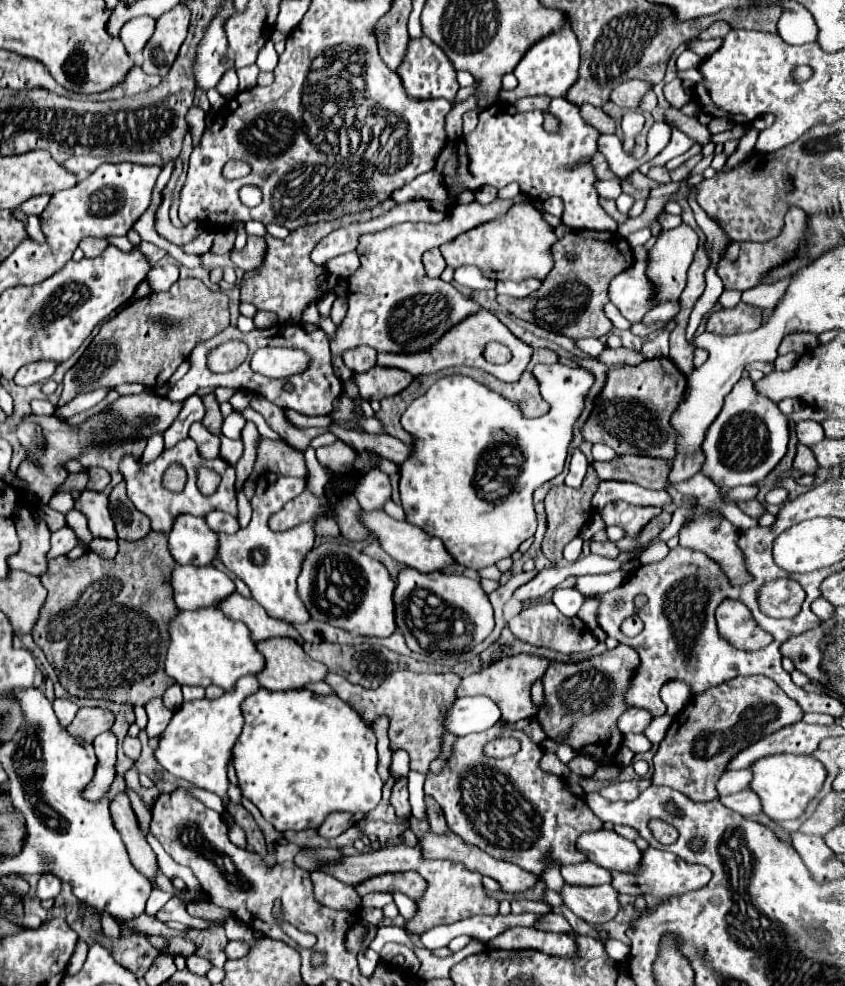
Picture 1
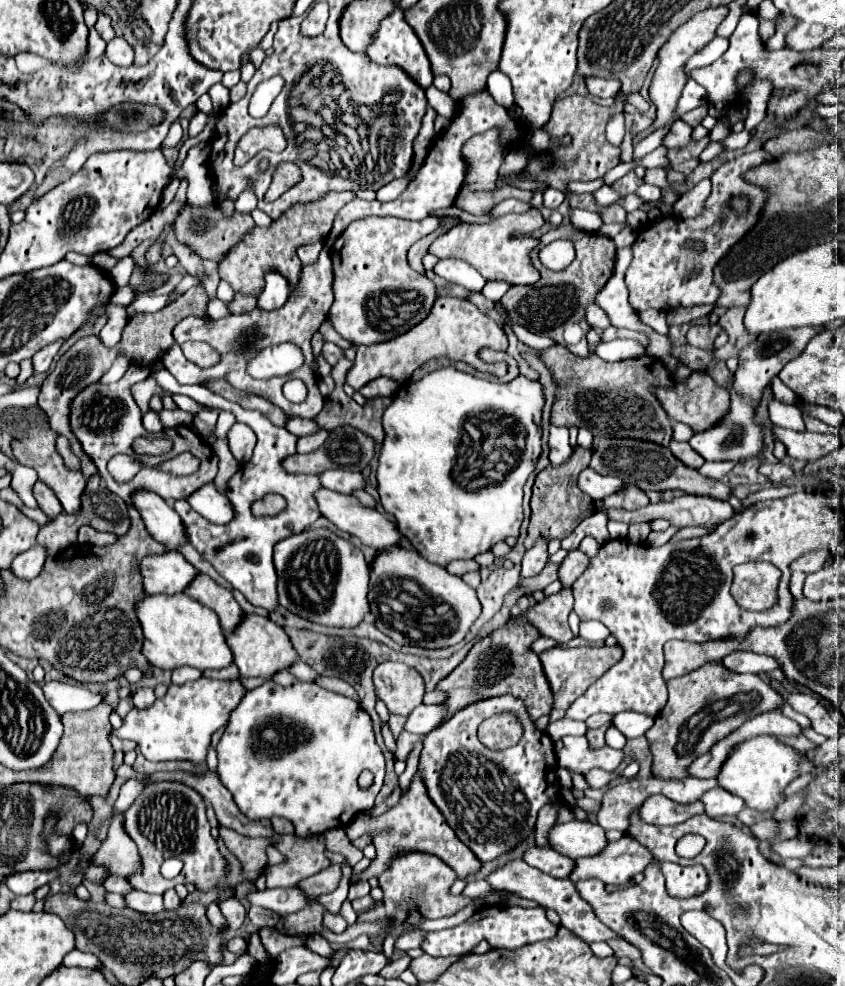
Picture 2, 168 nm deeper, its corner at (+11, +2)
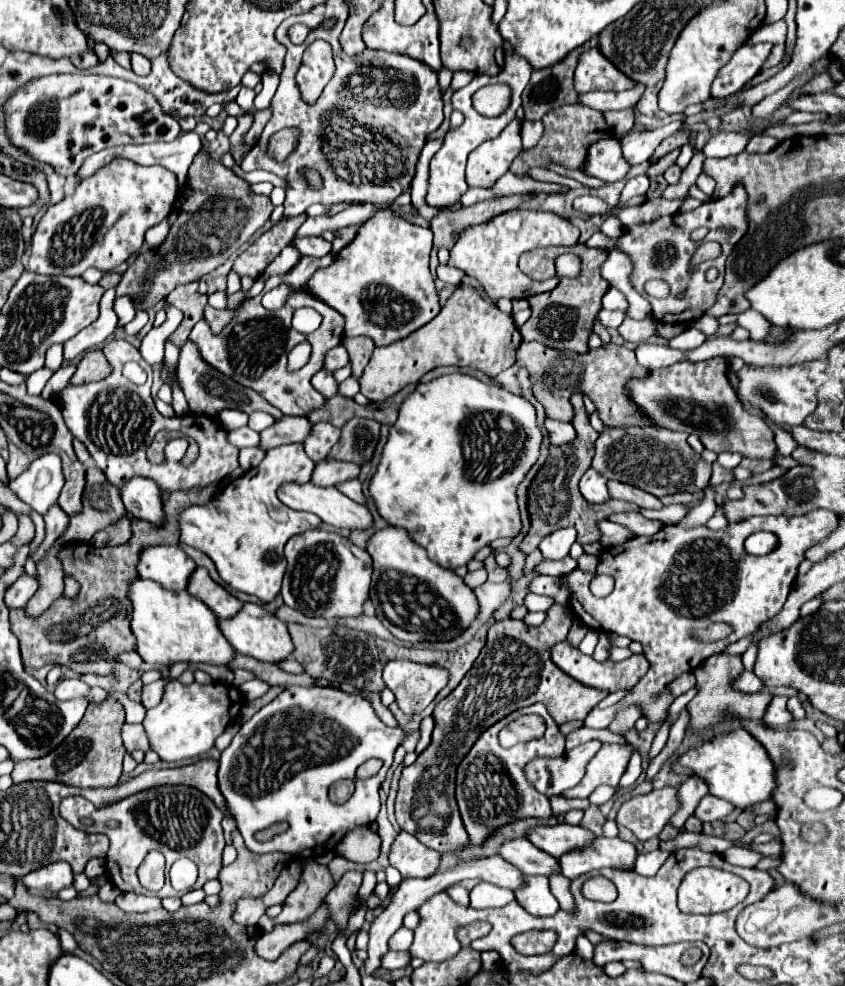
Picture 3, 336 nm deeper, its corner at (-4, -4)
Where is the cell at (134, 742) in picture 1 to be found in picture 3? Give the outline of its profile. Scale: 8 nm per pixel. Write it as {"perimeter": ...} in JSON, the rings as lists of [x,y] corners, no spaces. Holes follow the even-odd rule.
{"perimeter":[[[125,724],[123,726],[123,744],[125,744],[127,752],[133,752],[133,750],[147,752],[149,742],[147,742],[147,736],[143,734],[143,726],[141,724]]]}

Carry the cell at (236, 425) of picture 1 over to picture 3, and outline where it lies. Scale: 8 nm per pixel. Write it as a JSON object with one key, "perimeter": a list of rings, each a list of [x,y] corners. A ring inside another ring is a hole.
{"perimeter":[[[223,410],[219,412],[221,416],[221,424],[225,430],[235,430],[241,426],[247,426],[247,414],[239,412],[239,410]]]}

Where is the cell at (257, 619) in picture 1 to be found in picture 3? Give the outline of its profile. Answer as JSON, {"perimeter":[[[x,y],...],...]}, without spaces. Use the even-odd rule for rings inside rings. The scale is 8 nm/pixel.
{"perimeter":[[[197,568],[195,576],[191,576],[191,582],[187,586],[187,592],[199,600],[203,600],[221,620],[233,618],[241,608],[243,602],[235,596],[231,596],[223,586],[219,586],[205,568]]]}

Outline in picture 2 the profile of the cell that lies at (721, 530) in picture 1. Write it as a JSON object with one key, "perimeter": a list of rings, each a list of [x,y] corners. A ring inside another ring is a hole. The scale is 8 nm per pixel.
{"perimeter":[[[684,494],[680,498],[674,498],[670,502],[658,502],[648,504],[636,512],[624,512],[618,508],[612,508],[612,512],[606,512],[608,520],[616,522],[650,522],[654,518],[668,518],[672,526],[714,526],[730,516],[734,516],[734,508],[716,498],[708,496],[692,496]]]}

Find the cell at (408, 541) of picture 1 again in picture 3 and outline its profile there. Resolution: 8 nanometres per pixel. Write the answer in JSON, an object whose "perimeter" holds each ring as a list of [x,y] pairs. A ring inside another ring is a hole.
{"perimeter":[[[307,482],[305,486],[297,486],[297,484],[287,484],[287,486],[281,486],[279,490],[279,500],[287,506],[291,506],[293,510],[305,510],[305,512],[313,512],[317,514],[323,522],[335,526],[335,528],[341,528],[341,530],[367,530],[367,528],[373,528],[373,516],[369,512],[367,506],[363,504],[357,504],[353,502],[351,498],[347,498],[343,492],[339,492],[337,488],[319,488],[311,482]]]}

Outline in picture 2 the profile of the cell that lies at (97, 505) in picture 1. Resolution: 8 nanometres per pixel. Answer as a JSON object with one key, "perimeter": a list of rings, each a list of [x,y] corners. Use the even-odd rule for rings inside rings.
{"perimeter":[[[10,406],[4,414],[2,414],[2,420],[4,422],[16,422],[16,428],[22,430],[22,436],[14,436],[14,442],[12,442],[12,452],[14,452],[14,458],[20,462],[20,464],[26,464],[26,466],[32,466],[36,472],[38,472],[38,478],[54,490],[56,498],[60,500],[62,508],[66,514],[74,514],[80,510],[80,496],[84,492],[84,486],[86,486],[86,478],[82,474],[82,470],[68,470],[64,466],[64,460],[62,456],[58,454],[56,450],[56,432],[52,432],[50,424],[48,424],[48,416],[44,416],[42,408],[38,406],[32,406],[32,408],[14,408]]]}

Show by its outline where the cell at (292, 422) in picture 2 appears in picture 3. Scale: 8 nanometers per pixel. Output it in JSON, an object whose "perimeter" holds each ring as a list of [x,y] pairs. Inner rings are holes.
{"perimeter":[[[283,416],[283,420],[275,422],[275,426],[261,432],[261,450],[271,450],[281,444],[303,442],[311,434],[313,424],[307,416]]]}

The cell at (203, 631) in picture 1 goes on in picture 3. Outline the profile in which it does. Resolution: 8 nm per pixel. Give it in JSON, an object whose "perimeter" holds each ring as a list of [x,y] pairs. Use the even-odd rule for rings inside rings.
{"perimeter":[[[139,578],[129,586],[129,596],[133,602],[131,630],[137,638],[137,652],[147,664],[171,666],[177,662],[203,662],[213,666],[229,666],[235,658],[235,650],[223,636],[213,610],[203,606],[203,602],[185,590],[163,590],[159,584]]]}

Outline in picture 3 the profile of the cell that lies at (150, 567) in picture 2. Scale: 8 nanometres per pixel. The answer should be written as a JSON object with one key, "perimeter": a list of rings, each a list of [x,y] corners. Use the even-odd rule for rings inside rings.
{"perimeter":[[[153,546],[143,550],[139,560],[141,578],[161,584],[165,590],[187,590],[187,582],[197,564],[181,546]]]}

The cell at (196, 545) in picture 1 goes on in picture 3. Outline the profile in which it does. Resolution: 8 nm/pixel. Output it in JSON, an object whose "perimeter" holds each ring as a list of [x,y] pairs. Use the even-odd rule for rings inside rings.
{"perimeter":[[[135,478],[121,488],[121,498],[127,506],[127,512],[135,518],[147,520],[155,526],[163,526],[167,522],[163,498],[155,482],[147,478]]]}

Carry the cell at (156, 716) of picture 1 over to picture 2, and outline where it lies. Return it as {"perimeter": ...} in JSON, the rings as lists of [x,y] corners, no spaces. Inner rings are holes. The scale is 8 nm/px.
{"perimeter":[[[138,686],[136,692],[132,694],[132,700],[134,700],[134,706],[136,708],[148,708],[152,704],[152,700],[156,700],[156,696],[154,696],[154,690],[152,688]]]}

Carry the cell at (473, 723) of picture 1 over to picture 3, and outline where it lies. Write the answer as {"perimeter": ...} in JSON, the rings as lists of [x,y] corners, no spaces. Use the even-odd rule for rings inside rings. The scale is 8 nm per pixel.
{"perimeter":[[[289,686],[281,694],[277,694],[267,706],[263,706],[251,720],[247,720],[241,730],[231,740],[229,748],[223,750],[219,760],[219,788],[227,798],[227,806],[231,806],[231,814],[237,822],[237,828],[251,852],[267,854],[267,852],[289,852],[293,856],[317,858],[321,854],[333,852],[339,840],[357,826],[373,824],[381,802],[379,790],[387,772],[393,764],[393,756],[397,746],[409,736],[411,732],[401,728],[389,728],[381,722],[375,714],[371,702],[359,694],[347,694],[339,688],[303,688],[303,686]],[[369,758],[381,758],[383,768],[377,776],[357,782],[353,798],[345,804],[333,804],[327,798],[327,790],[335,780],[355,778],[357,768],[367,762]],[[275,822],[289,822],[287,832],[287,846],[269,846],[269,842],[257,842],[255,834],[259,830],[269,828]]]}

